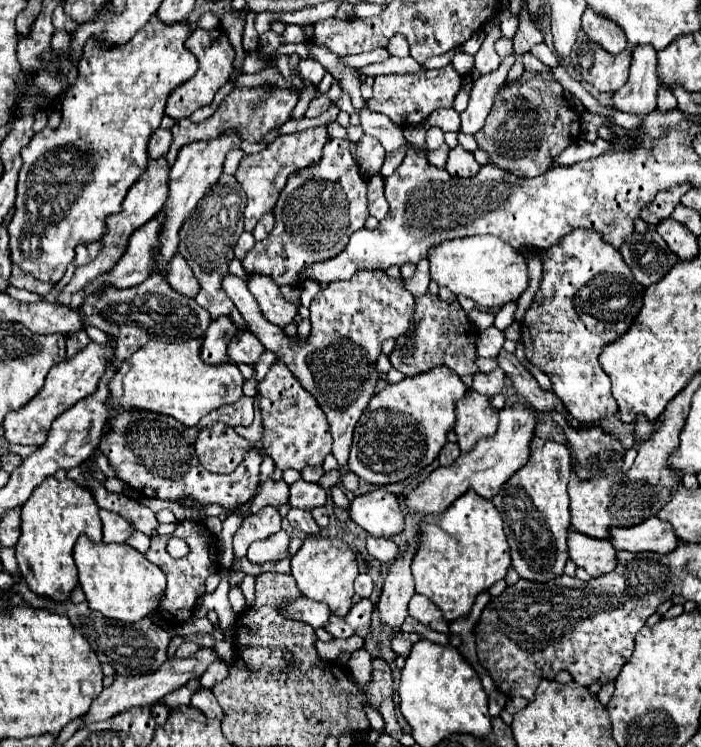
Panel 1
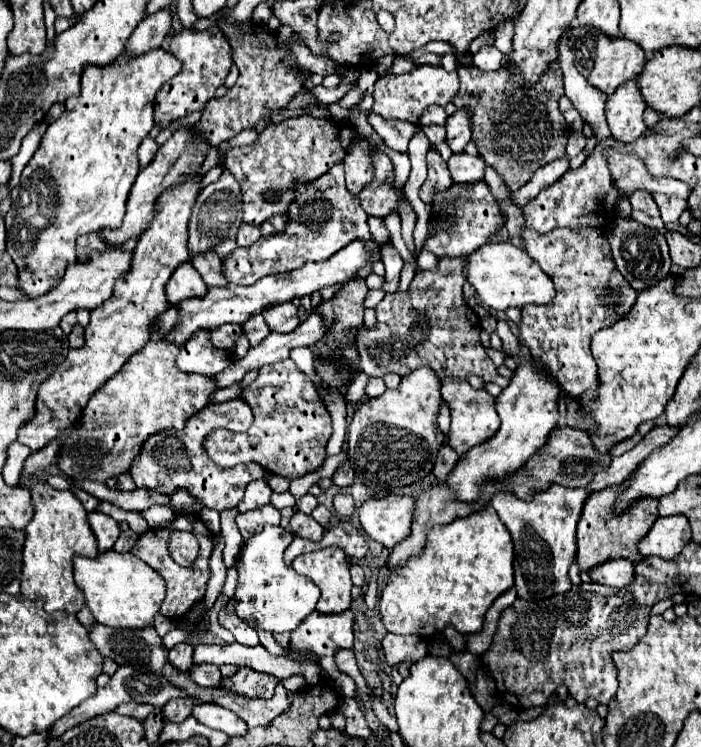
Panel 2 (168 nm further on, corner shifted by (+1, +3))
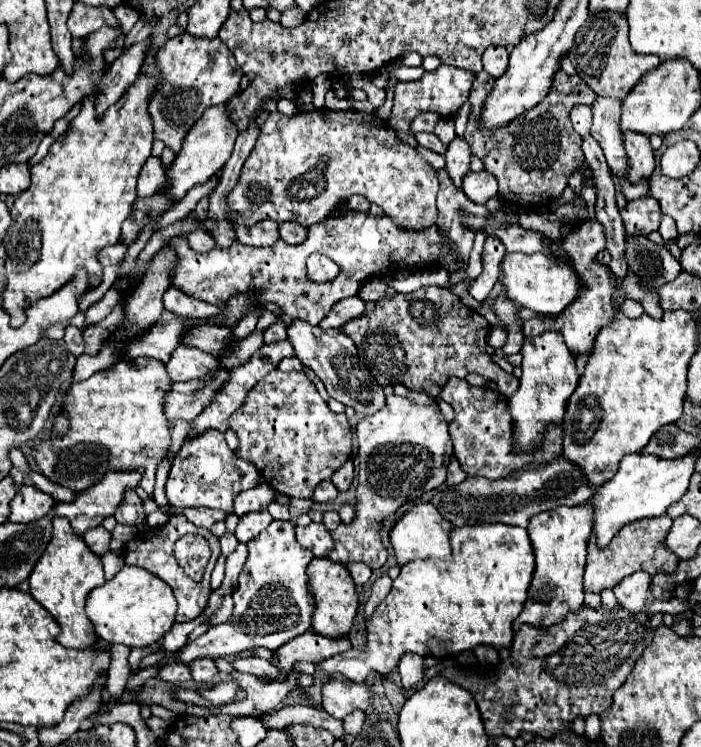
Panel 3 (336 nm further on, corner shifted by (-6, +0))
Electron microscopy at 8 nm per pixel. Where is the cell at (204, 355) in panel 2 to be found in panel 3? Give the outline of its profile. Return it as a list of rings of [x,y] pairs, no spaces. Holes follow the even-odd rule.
[[[176,347],[172,351],[170,361],[166,363],[168,377],[172,381],[190,381],[190,379],[200,379],[212,371],[218,369],[218,359],[192,347]]]

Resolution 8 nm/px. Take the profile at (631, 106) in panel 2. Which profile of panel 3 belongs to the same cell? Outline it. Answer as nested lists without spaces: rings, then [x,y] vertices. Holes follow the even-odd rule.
[[[626,131],[624,147],[628,155],[628,179],[632,179],[632,183],[640,183],[640,179],[650,179],[654,171],[654,151],[650,147],[650,139],[646,135]]]

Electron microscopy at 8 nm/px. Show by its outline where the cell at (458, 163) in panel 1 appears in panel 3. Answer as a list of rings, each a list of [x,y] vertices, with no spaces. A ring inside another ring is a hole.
[[[470,173],[464,177],[462,183],[462,191],[466,193],[466,197],[478,205],[486,205],[488,199],[492,199],[498,193],[498,185],[496,179],[492,175],[484,173]]]

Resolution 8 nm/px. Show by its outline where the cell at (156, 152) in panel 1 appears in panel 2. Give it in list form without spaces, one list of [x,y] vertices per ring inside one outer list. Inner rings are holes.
[[[147,136],[141,142],[141,146],[139,146],[139,162],[141,162],[141,166],[147,166],[153,160],[153,156],[155,156],[157,150],[159,150],[159,144],[155,142],[155,138]]]

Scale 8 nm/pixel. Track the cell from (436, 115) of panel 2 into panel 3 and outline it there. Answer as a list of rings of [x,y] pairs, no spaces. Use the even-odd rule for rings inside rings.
[[[420,113],[414,121],[412,121],[412,127],[410,127],[410,133],[408,135],[416,135],[416,133],[420,133],[420,131],[426,131],[426,133],[432,133],[434,131],[434,125],[438,123],[438,119],[440,119],[440,115],[436,115],[436,113]]]

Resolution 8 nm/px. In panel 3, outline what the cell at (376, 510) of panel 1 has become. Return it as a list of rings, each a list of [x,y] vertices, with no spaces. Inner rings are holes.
[[[432,503],[416,505],[390,531],[390,541],[392,541],[398,563],[406,565],[414,559],[446,559],[452,553],[450,531],[452,531],[452,523],[446,523],[446,519],[436,511]]]

